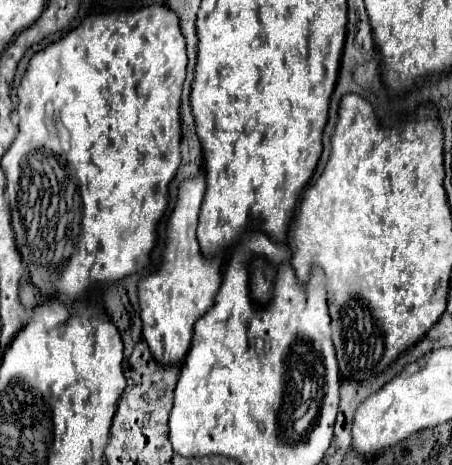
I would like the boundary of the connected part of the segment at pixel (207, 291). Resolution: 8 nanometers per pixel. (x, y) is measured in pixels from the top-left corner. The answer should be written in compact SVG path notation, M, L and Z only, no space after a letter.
M203 172L187 178L179 188L177 206L167 224L167 246L163 250L163 264L157 272L141 280L139 306L143 320L143 338L161 366L181 364L189 352L195 322L215 302L215 292L221 286L221 256L203 258L197 244L197 218L205 194Z

